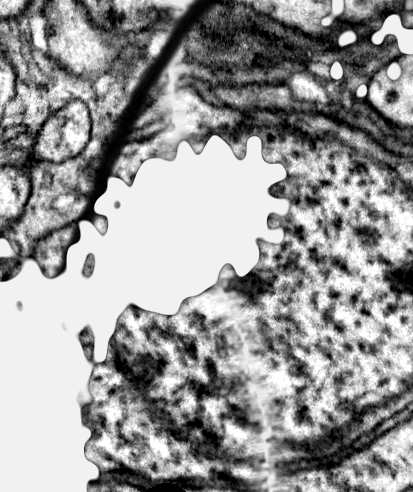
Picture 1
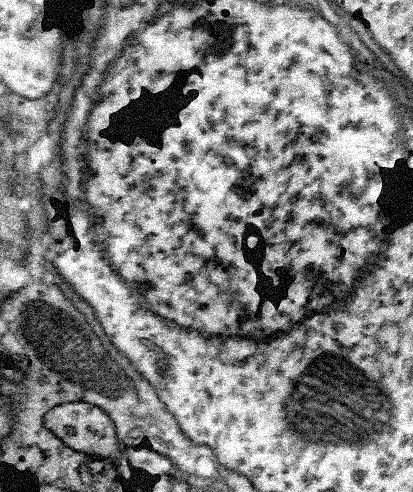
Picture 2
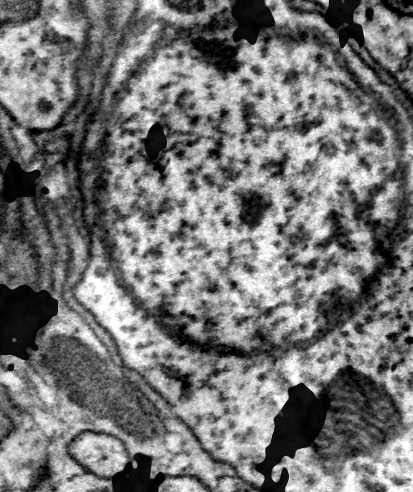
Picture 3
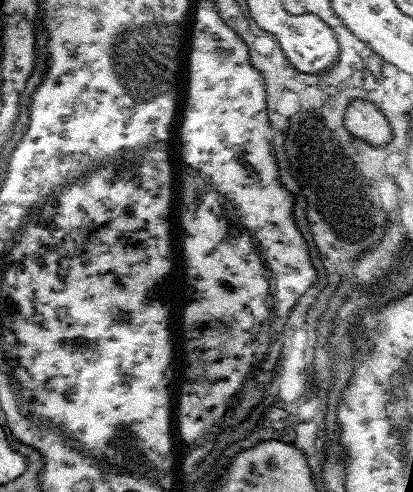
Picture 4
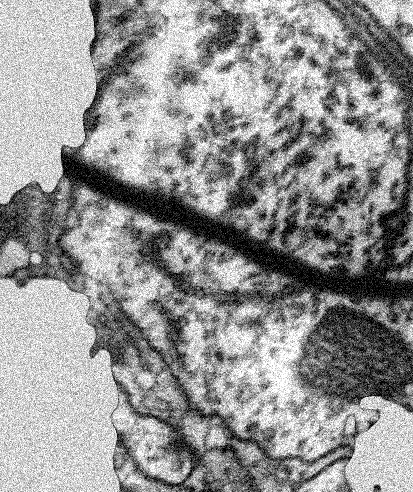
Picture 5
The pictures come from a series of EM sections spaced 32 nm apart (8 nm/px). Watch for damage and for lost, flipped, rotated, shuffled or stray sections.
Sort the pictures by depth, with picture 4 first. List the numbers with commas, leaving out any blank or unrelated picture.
4, 3, 1, 2, 5

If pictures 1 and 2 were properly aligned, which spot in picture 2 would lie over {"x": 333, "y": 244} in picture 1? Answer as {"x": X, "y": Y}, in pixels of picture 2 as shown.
{"x": 194, "y": 110}

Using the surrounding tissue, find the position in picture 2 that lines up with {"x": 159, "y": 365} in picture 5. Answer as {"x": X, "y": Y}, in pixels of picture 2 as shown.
{"x": 148, "y": 397}

